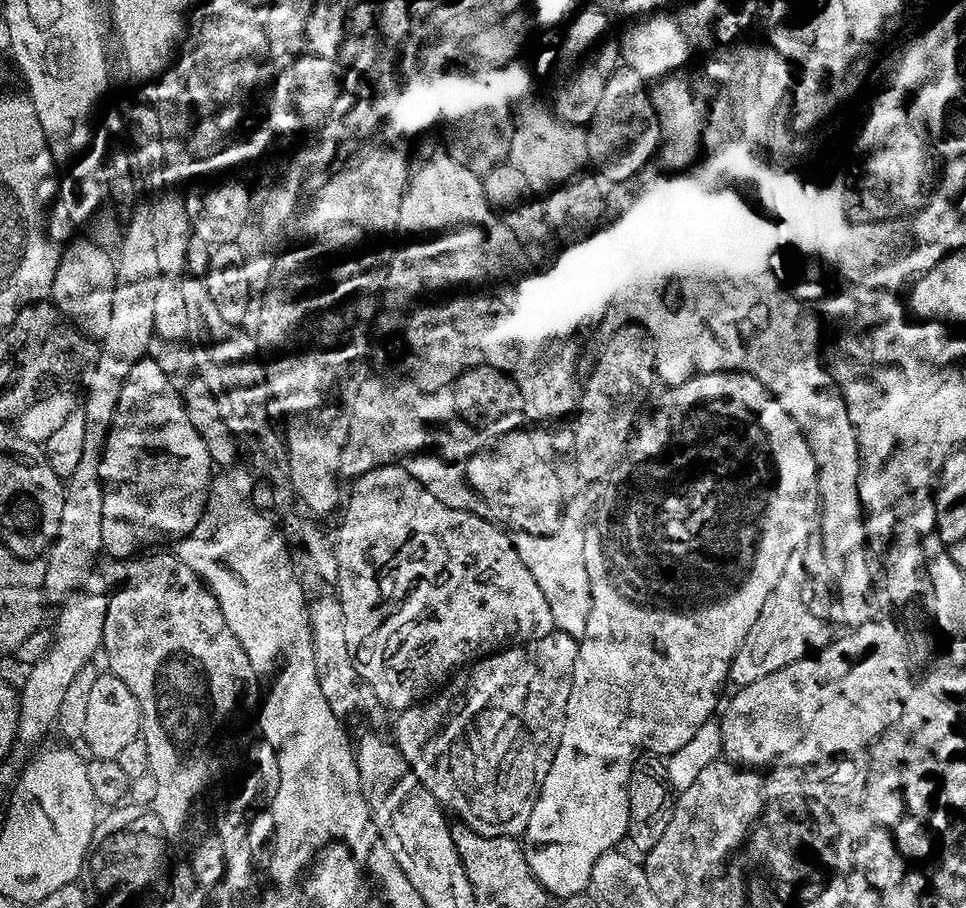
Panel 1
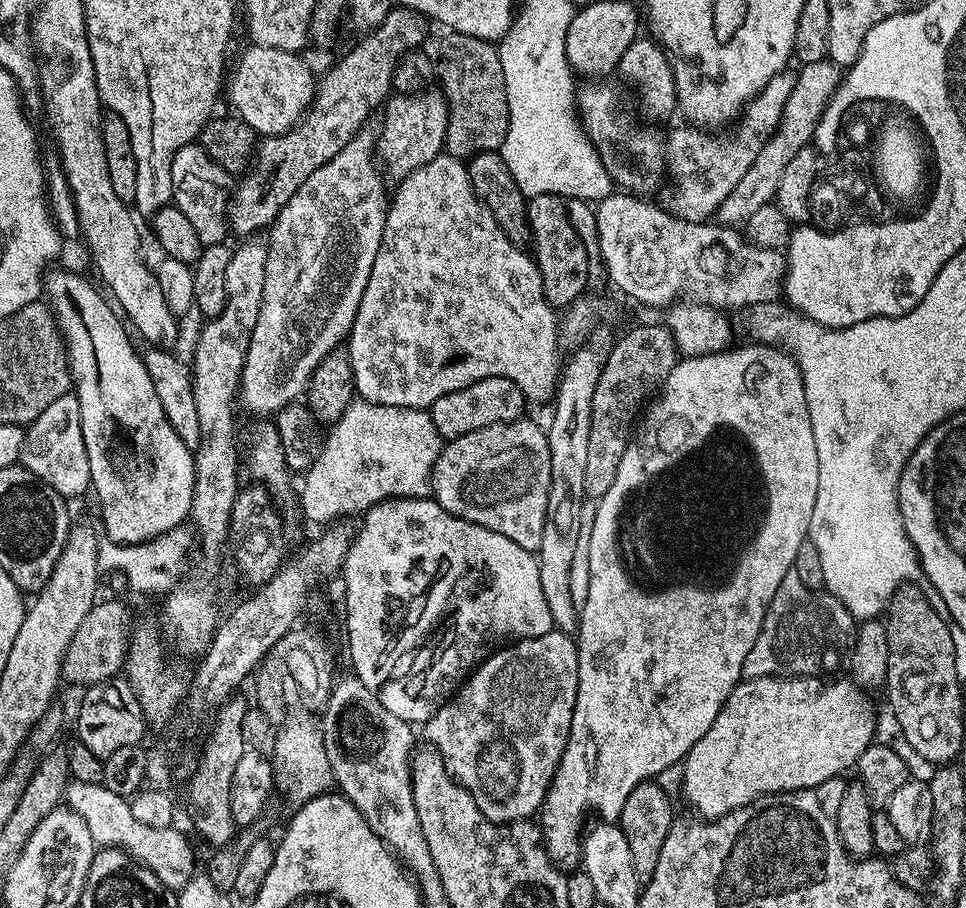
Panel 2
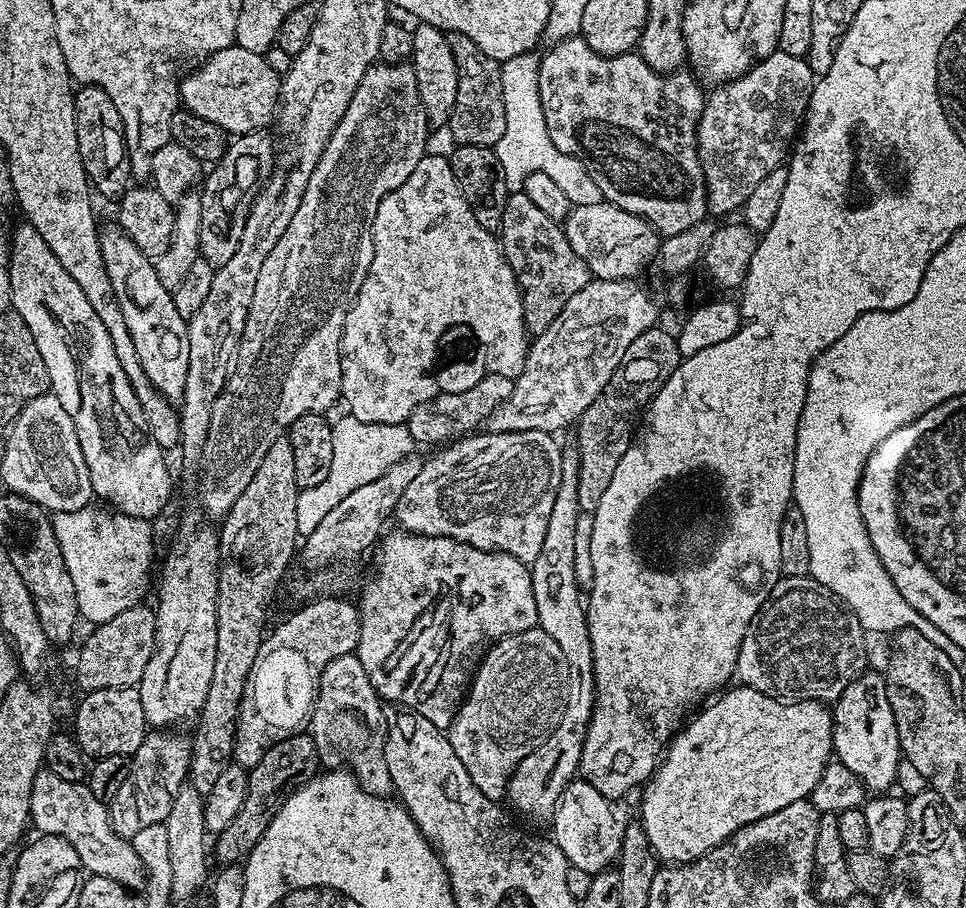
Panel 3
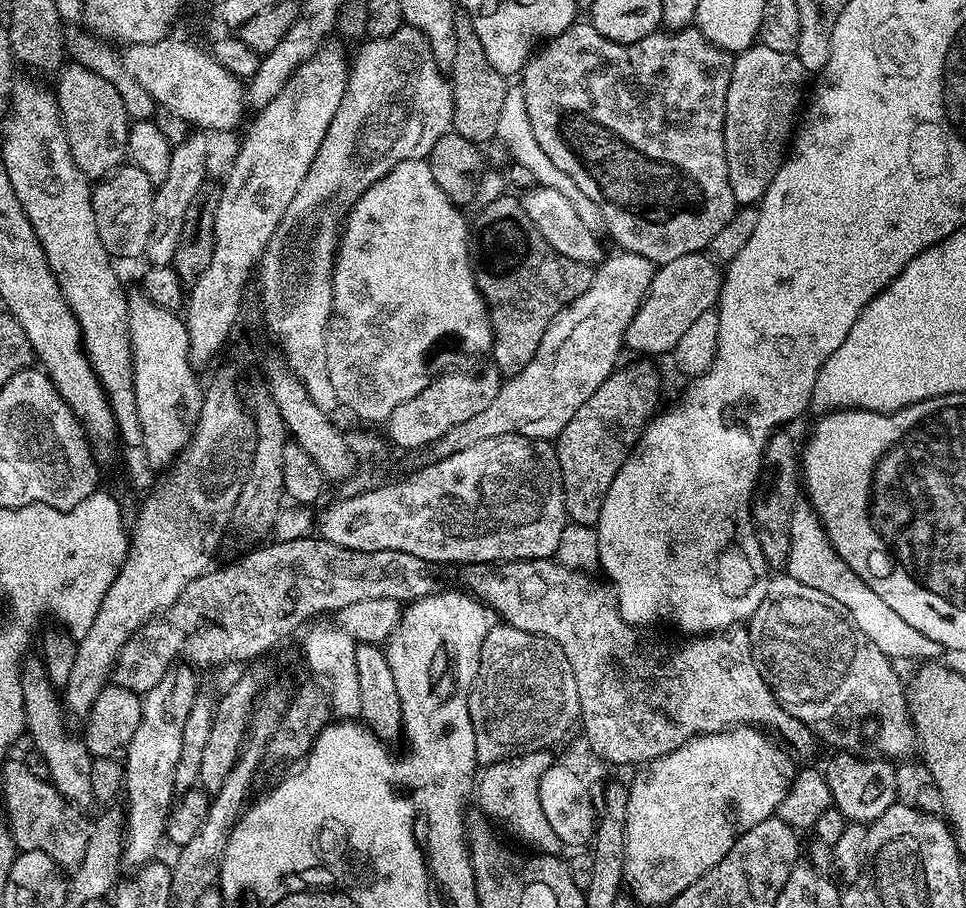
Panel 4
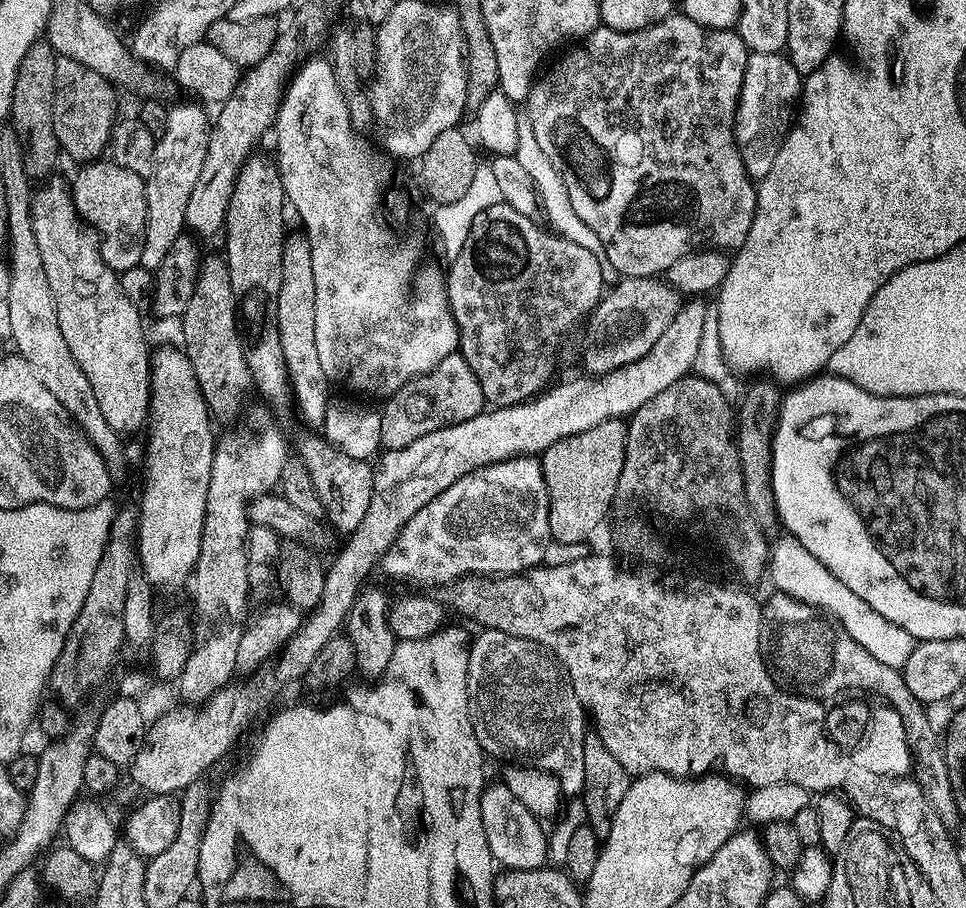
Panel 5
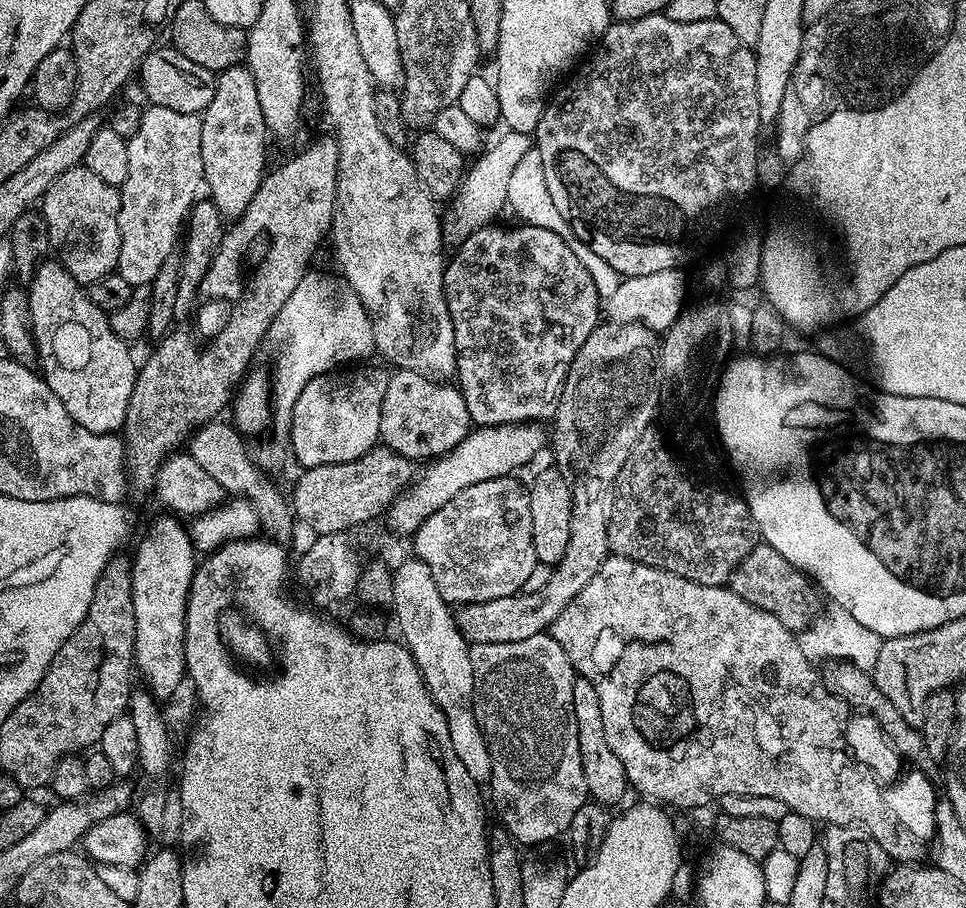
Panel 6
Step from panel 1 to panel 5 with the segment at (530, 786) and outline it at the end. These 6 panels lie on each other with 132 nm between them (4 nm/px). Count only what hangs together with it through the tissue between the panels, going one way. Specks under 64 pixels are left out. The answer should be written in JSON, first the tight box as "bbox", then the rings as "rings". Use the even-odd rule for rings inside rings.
{"bbox":[468,628,586,793],"rings":[[[493,628],[481,631],[468,648],[468,713],[481,749],[492,756],[525,756],[542,772],[550,772],[560,781],[565,793],[584,791],[582,746],[586,713],[574,694],[572,681],[559,660],[533,640],[502,634]]]}

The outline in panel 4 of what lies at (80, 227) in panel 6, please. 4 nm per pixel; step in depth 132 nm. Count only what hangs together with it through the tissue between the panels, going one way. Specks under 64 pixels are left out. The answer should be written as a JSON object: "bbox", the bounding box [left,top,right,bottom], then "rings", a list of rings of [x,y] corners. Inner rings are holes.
{"bbox":[92,162,154,257],"rings":[[[128,162],[111,176],[101,179],[92,189],[94,218],[104,249],[113,257],[140,256],[148,250],[154,226],[154,185],[148,175],[135,164]]]}

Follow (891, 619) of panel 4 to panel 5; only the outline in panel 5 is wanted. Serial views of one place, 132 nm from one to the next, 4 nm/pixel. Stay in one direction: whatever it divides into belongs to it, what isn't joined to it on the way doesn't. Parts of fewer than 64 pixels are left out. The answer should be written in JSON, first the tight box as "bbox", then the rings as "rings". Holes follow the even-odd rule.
{"bbox":[770,536,918,670],"rings":[[[781,536],[781,540],[777,544],[773,543],[770,548],[770,580],[772,576],[773,582],[780,587],[777,589],[827,614],[846,634],[850,634],[850,638],[854,638],[858,646],[862,646],[871,656],[878,658],[878,662],[897,670],[903,669],[918,641],[908,631],[894,626],[870,606],[866,606],[866,602],[862,602],[862,598],[858,598],[858,594],[850,590],[850,586],[834,578],[828,567],[809,548],[802,547],[794,536]]]}

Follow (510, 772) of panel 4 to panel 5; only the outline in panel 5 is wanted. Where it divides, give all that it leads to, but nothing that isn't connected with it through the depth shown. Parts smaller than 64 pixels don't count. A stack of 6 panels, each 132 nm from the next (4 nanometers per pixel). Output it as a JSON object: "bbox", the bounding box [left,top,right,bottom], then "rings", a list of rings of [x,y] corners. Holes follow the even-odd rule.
{"bbox":[480,783,548,870],"rings":[[[489,783],[480,794],[480,814],[482,816],[482,830],[486,830],[486,842],[493,861],[504,870],[534,870],[543,868],[548,860],[548,836],[544,833],[541,821],[522,802],[517,800],[507,783]]]}

